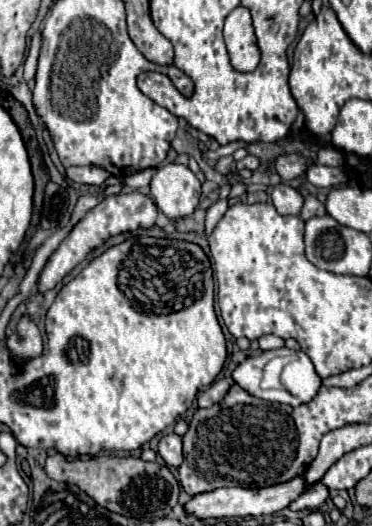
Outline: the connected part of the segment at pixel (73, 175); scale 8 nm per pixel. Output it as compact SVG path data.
M68 167L66 169L68 179L72 179L74 183L84 183L84 185L102 185L110 173L102 171L102 167Z

